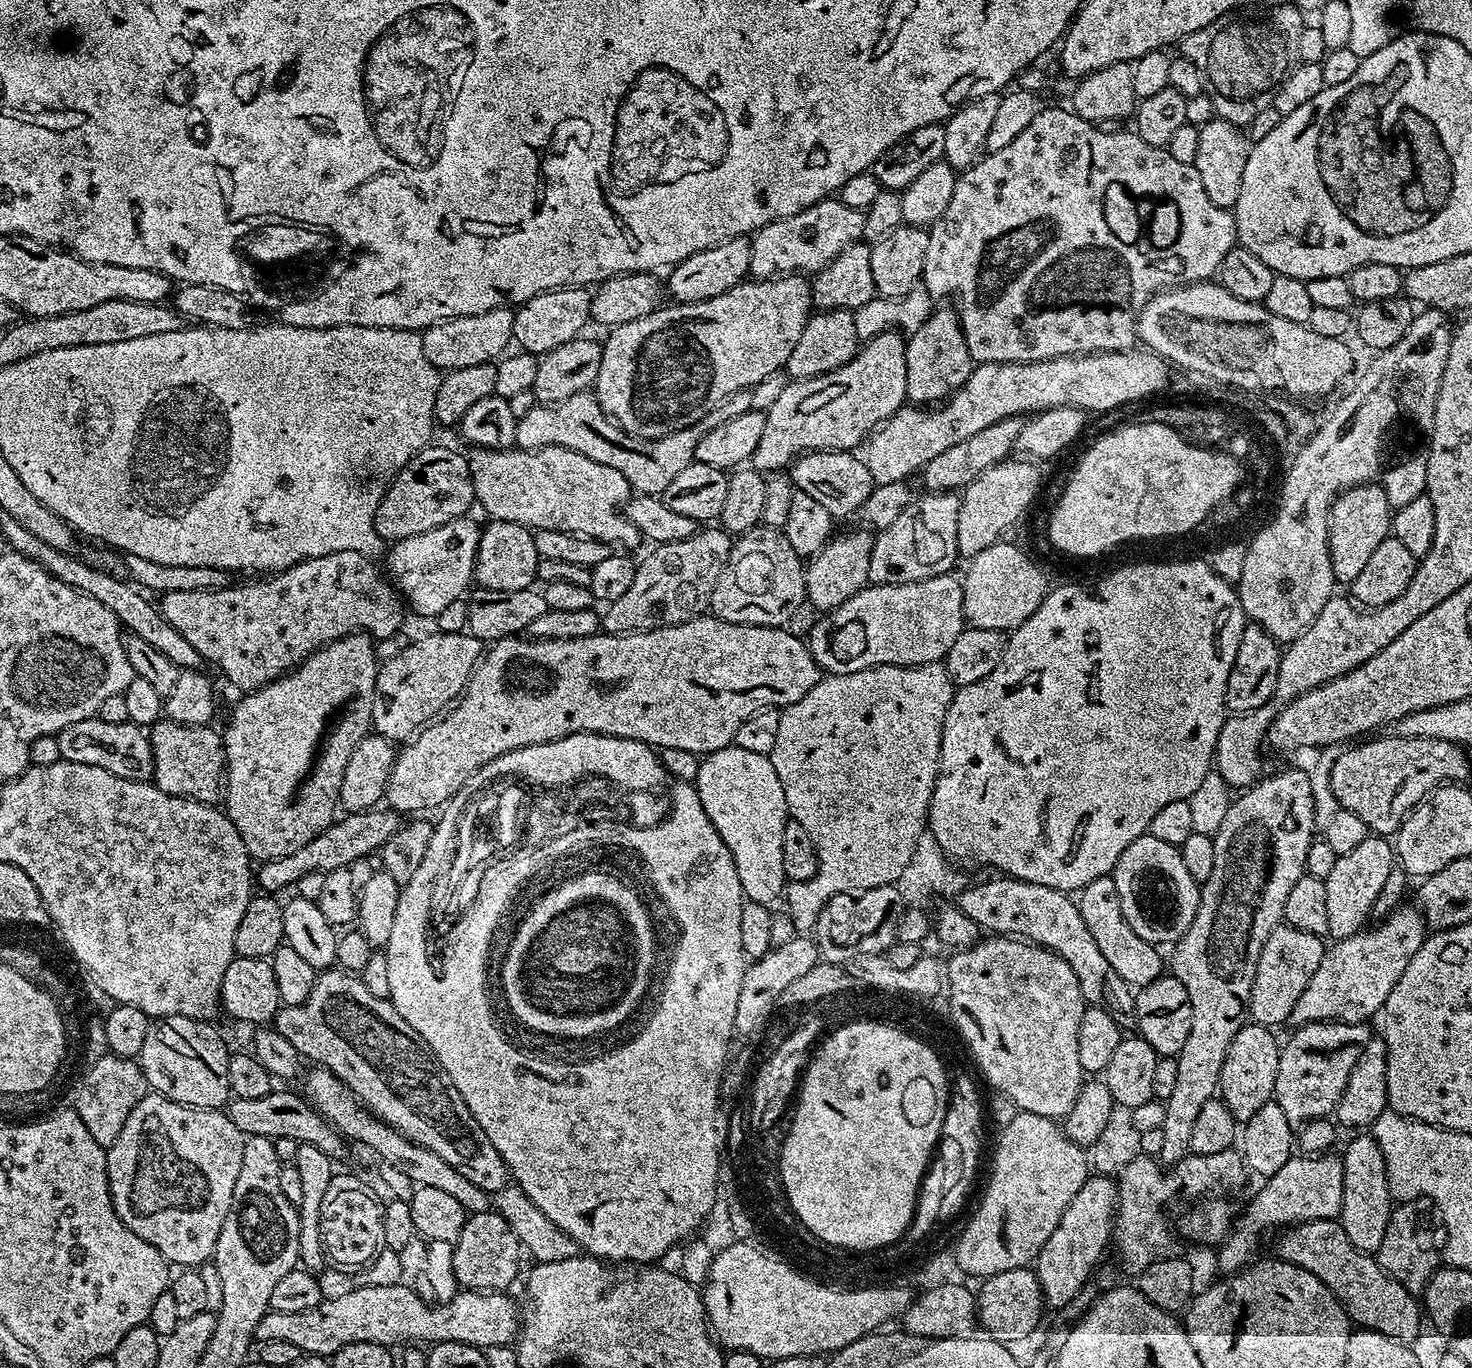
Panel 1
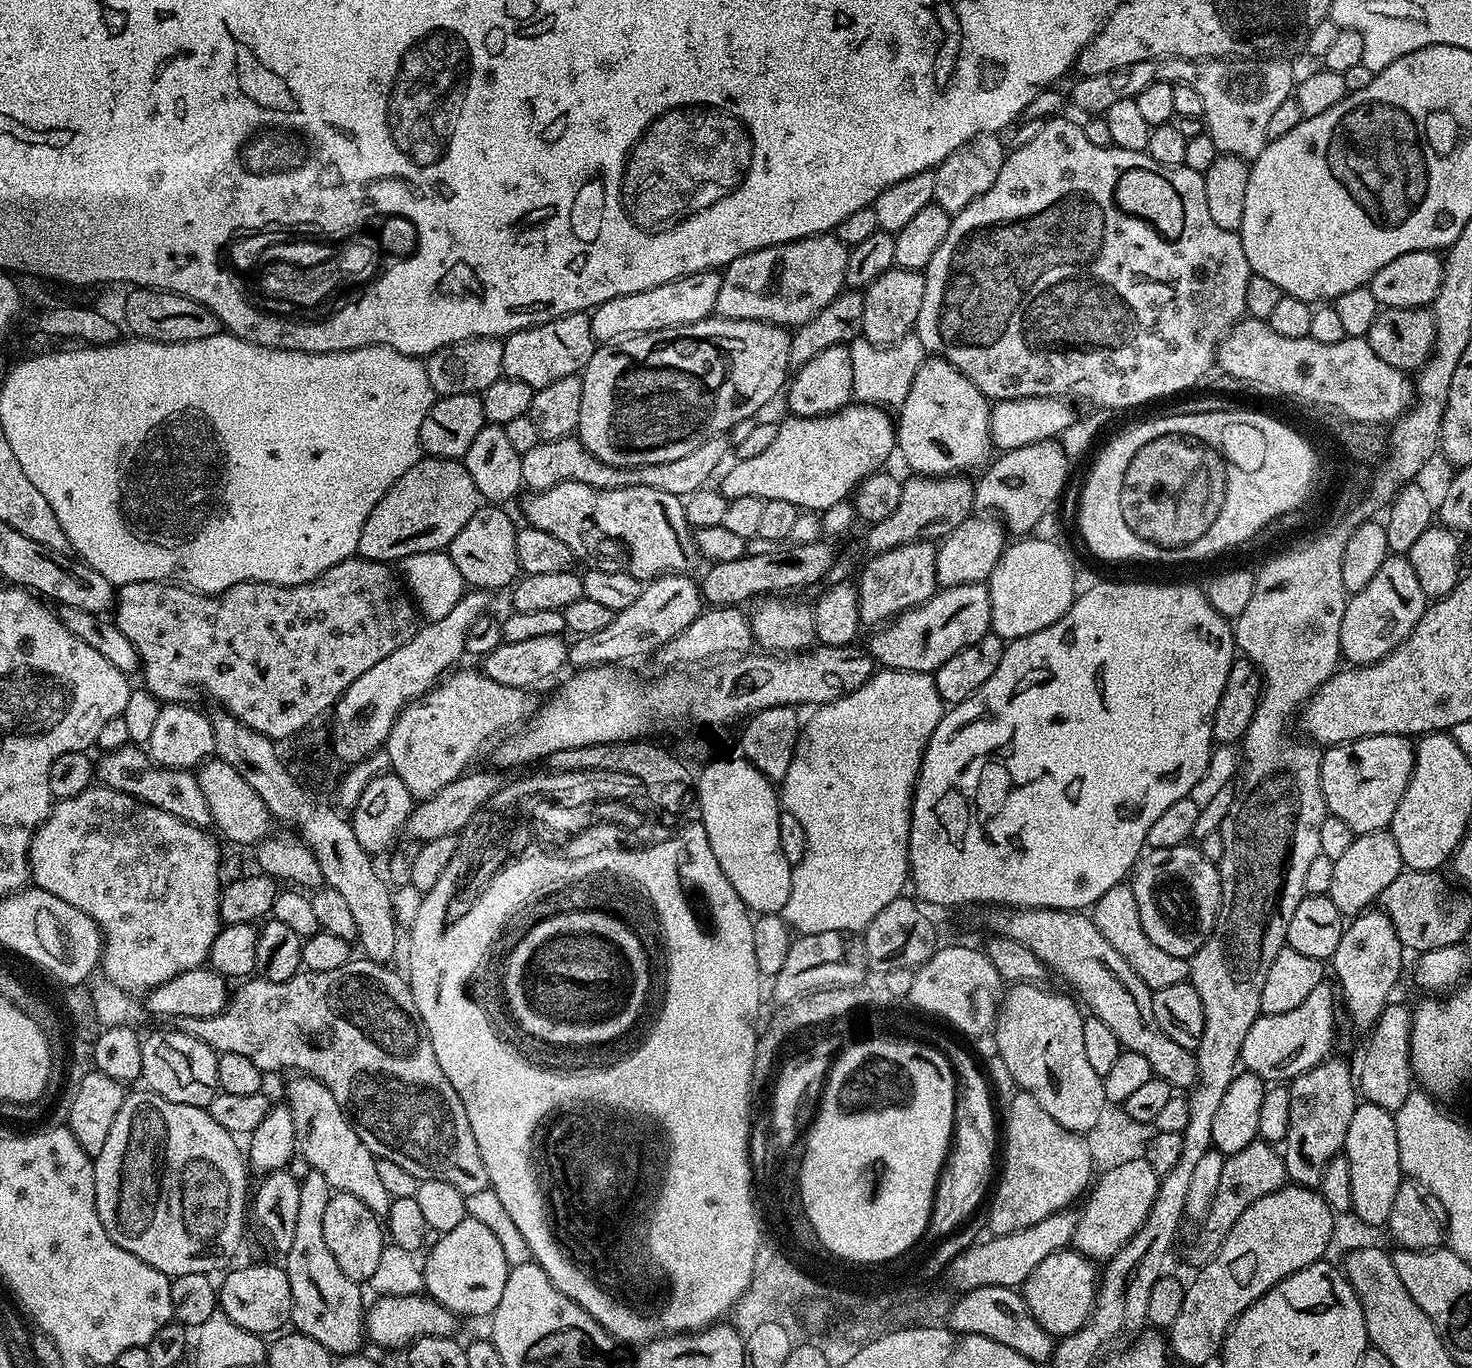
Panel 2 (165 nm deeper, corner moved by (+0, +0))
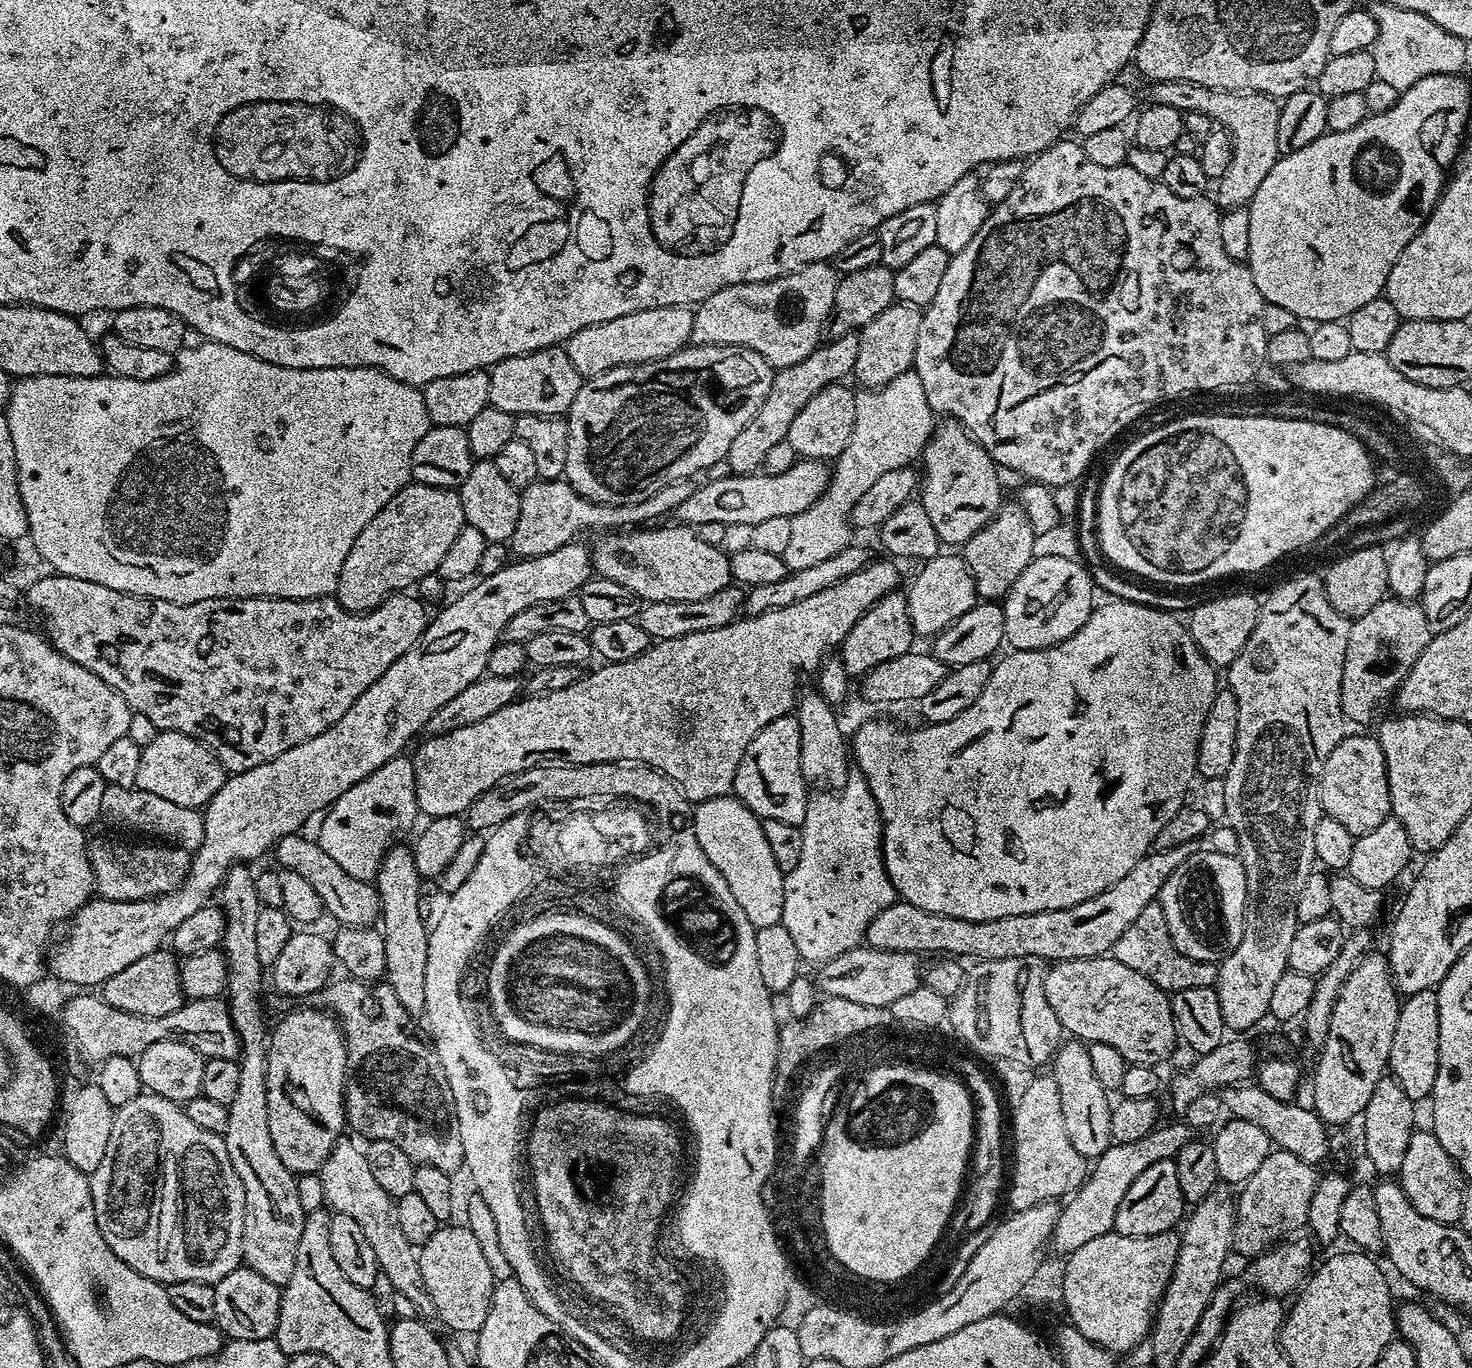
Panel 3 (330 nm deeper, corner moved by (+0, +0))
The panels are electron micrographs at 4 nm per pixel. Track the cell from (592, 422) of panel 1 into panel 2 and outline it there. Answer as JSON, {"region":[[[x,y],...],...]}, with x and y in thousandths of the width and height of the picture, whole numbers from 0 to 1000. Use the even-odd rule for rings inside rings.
{"region":[[[391,318],[382,319],[381,322],[370,322],[363,329],[355,331],[355,338],[355,356],[359,358],[368,360],[375,355],[379,355],[385,351],[400,354],[404,357],[425,357],[425,355],[444,355],[444,358],[452,358],[452,361],[458,361],[467,364],[469,360],[474,360],[482,353],[484,347],[487,347],[486,341],[492,336],[492,333],[496,330],[495,319],[494,318],[486,319],[474,329],[469,329],[466,335],[458,335],[458,338],[450,338],[444,341],[435,342],[417,342],[410,339],[401,329],[397,327],[397,324]]]}

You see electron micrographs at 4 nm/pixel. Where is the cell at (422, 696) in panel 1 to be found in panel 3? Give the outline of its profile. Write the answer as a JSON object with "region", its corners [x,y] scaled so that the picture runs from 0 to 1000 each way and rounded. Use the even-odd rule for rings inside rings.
{"region":[[[593,409],[588,415],[584,415],[575,423],[561,428],[561,431],[558,431],[556,434],[550,434],[550,437],[545,437],[545,440],[539,440],[539,443],[531,443],[529,446],[523,446],[520,449],[515,449],[514,450],[505,450],[497,453],[493,458],[488,458],[461,466],[446,468],[436,478],[433,478],[433,481],[428,481],[425,484],[417,484],[416,485],[408,485],[407,486],[408,488],[404,489],[400,494],[399,492],[395,493],[394,497],[390,499],[390,501],[385,501],[385,504],[376,504],[374,507],[365,507],[365,509],[357,508],[355,510],[349,512],[347,515],[341,516],[341,519],[336,519],[336,522],[333,522],[333,525],[327,525],[327,528],[322,528],[319,531],[314,531],[311,534],[301,535],[299,538],[291,538],[286,540],[285,542],[285,543],[286,542],[285,548],[283,550],[280,550],[279,553],[281,561],[281,575],[283,575],[285,593],[291,598],[313,596],[317,594],[322,583],[325,583],[330,577],[333,577],[333,575],[336,575],[340,570],[343,570],[344,567],[349,567],[355,563],[362,561],[370,557],[403,558],[404,557],[420,556],[440,558],[454,567],[456,570],[459,570],[459,574],[465,578],[465,584],[468,586],[475,586],[495,581],[497,579],[499,566],[501,566],[501,557],[504,557],[504,551],[507,551],[507,545],[510,545],[512,537],[515,537],[515,534],[518,534],[518,531],[526,528],[526,525],[535,523],[540,518],[542,504],[544,502],[544,501],[543,501],[543,488],[546,485],[548,490],[550,493],[554,492],[558,483],[563,479],[563,474],[567,474],[572,470],[575,463],[577,463],[577,458],[580,458],[580,455],[583,455],[583,452],[586,452],[587,447],[592,443],[596,437],[609,431],[611,427],[609,426],[611,424],[611,418],[605,412],[607,410],[603,409]]]}

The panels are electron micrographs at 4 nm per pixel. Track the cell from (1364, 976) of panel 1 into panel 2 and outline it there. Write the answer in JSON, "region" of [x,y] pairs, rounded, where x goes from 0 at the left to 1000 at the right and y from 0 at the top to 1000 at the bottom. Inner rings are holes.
{"region":[[[898,718],[890,724],[887,731],[879,735],[879,738],[874,738],[874,741],[865,741],[865,743],[855,742],[853,746],[846,753],[846,762],[844,762],[842,768],[842,778],[847,783],[852,784],[859,791],[877,791],[880,787],[884,787],[887,782],[895,779],[899,775],[903,774],[905,766],[905,760],[908,754],[908,737],[905,735],[906,725],[901,722],[901,719]]]}

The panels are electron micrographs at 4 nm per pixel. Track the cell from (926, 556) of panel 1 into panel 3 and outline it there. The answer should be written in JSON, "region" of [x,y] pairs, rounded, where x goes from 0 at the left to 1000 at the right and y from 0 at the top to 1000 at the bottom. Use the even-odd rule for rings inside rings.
{"region":[[[608,431],[596,437],[587,447],[586,452],[583,452],[580,458],[577,458],[577,463],[575,463],[575,466],[569,472],[569,480],[577,495],[586,496],[594,487],[598,487],[599,484],[605,484],[605,481],[610,481],[620,476],[620,468],[621,469],[621,463],[616,435],[613,432]]]}

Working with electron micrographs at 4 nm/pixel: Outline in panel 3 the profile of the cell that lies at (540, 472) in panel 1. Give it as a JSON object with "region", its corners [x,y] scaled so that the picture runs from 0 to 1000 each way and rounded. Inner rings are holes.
{"region":[[[459,382],[416,387],[421,389],[416,389],[401,398],[404,420],[420,425],[425,431],[431,431],[438,440],[471,440],[474,437],[482,437],[485,431],[495,429],[498,426],[495,404],[489,399],[477,396],[472,385]]]}

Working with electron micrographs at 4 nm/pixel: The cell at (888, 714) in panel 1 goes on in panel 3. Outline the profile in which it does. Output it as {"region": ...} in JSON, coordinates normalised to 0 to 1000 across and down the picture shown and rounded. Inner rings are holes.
{"region":[[[577,567],[570,577],[552,578],[549,583],[548,598],[543,602],[543,609],[545,624],[539,636],[535,637],[533,642],[530,675],[534,677],[538,688],[541,689],[544,702],[549,704],[550,702],[552,706],[556,706],[569,697],[573,697],[575,694],[585,692],[594,668],[609,660],[610,656],[601,635],[598,593],[586,567]]]}

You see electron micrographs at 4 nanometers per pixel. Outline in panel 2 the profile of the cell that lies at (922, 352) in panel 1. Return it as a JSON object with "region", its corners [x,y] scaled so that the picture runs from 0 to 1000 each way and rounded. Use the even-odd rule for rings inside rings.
{"region":[[[631,260],[626,268],[624,268],[624,273],[621,273],[621,279],[618,279],[618,288],[615,288],[613,295],[611,296],[611,301],[609,316],[610,330],[614,333],[620,346],[626,348],[660,346],[662,342],[668,343],[672,338],[675,330],[674,315],[671,311],[673,293],[664,285],[664,282],[662,282],[662,279],[659,279],[659,276],[656,276],[656,273],[651,272],[641,260]]]}

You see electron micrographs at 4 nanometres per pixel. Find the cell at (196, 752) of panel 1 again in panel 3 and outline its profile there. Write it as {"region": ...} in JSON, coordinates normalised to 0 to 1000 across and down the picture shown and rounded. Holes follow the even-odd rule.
{"region":[[[207,610],[192,611],[186,618],[188,629],[191,635],[194,637],[202,637],[216,651],[216,656],[219,656],[220,666],[224,670],[229,673],[229,676],[239,678],[249,678],[255,676],[259,672],[258,655],[255,653],[255,645],[249,643],[242,643],[238,639],[235,639],[227,628],[224,627],[221,622],[219,621],[214,613],[209,614]]]}

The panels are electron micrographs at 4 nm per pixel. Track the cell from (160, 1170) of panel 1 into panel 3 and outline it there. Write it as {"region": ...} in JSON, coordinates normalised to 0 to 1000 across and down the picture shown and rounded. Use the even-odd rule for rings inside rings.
{"region":[[[96,800],[91,803],[91,806],[86,806],[86,808],[79,811],[77,826],[75,826],[75,835],[72,837],[72,844],[69,846],[69,852],[61,858],[63,866],[63,878],[64,887],[67,893],[67,899],[69,905],[72,905],[72,911],[88,925],[88,928],[94,928],[99,934],[110,939],[118,937],[140,937],[145,940],[156,928],[164,926],[166,914],[164,914],[164,896],[166,895],[166,879],[167,873],[164,870],[164,861],[159,855],[159,849],[156,849],[156,844],[154,844],[154,835],[151,830],[143,829],[143,826],[137,826],[125,814],[124,809],[120,805],[113,804],[109,801]]]}

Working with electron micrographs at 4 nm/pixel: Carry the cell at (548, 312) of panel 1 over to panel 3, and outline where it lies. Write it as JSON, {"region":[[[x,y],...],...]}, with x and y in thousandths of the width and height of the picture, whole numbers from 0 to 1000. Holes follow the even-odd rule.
{"region":[[[382,254],[366,254],[362,257],[355,257],[349,262],[344,262],[335,266],[332,272],[333,276],[334,298],[344,300],[347,304],[383,304],[387,300],[394,284],[395,276],[390,270],[390,265]]]}

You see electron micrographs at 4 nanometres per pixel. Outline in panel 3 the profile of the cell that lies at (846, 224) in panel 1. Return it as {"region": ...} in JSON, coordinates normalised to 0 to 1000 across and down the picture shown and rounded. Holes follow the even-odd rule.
{"region":[[[556,190],[525,205],[490,209],[472,223],[469,251],[509,254],[518,259],[525,270],[539,268],[557,254],[570,205],[567,195]]]}

